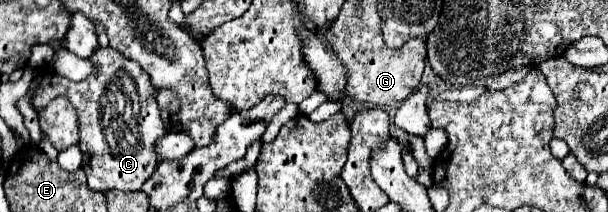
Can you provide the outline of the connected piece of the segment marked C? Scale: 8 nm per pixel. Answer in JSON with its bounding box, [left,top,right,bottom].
[33,47,167,191]

